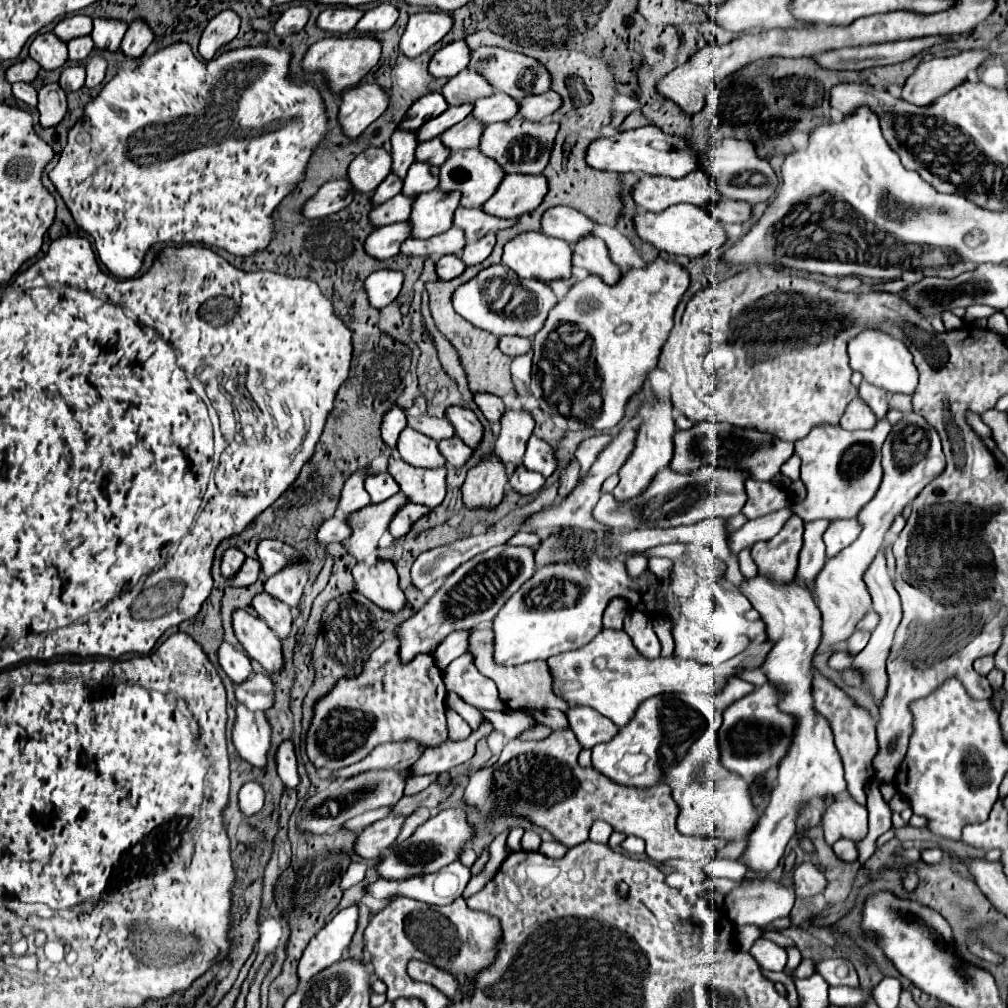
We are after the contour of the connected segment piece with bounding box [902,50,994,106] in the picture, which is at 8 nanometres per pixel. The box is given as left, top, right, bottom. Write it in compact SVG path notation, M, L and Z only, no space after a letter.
M966 50L960 52L956 56L946 56L946 58L932 58L932 60L924 60L920 62L920 66L916 68L916 72L906 80L906 86L902 90L902 98L906 102L918 104L918 106L928 106L932 104L938 96L942 96L944 92L950 92L952 88L956 88L956 84L962 84L964 80L968 80L972 76L972 72L978 70L980 64L984 64L986 60L994 58L992 52L988 50Z

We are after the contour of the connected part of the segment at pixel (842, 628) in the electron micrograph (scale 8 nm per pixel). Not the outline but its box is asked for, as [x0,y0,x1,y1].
[814,412,944,650]

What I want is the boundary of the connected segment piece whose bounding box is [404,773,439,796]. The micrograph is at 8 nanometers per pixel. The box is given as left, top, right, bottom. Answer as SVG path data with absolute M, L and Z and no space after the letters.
M438 773L422 776L412 776L406 782L404 795L413 796L420 793L422 790L426 789L428 786L434 783L438 776Z

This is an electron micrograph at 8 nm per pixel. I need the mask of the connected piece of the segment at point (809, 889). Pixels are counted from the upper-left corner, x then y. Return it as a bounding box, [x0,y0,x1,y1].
[792,862,828,900]

